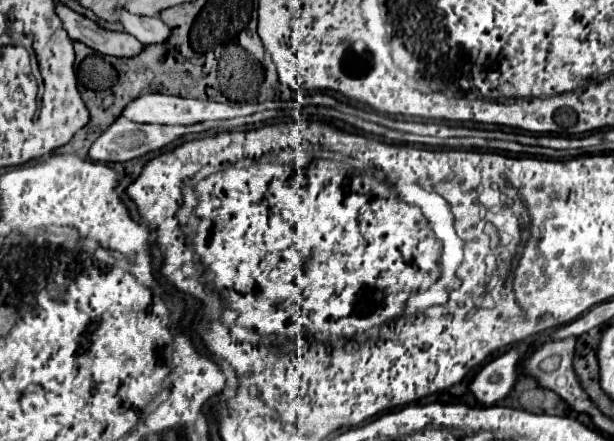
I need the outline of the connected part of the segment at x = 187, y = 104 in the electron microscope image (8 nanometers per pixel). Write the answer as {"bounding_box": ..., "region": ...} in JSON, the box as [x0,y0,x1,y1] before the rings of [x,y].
{"bounding_box":[124,93,278,125],"region":[[[148,93],[142,95],[134,101],[128,103],[128,107],[124,109],[124,117],[132,119],[136,123],[160,123],[160,125],[194,125],[194,123],[202,123],[202,121],[218,121],[218,119],[234,119],[234,117],[244,117],[244,115],[252,115],[264,109],[278,109],[278,103],[274,101],[266,101],[266,103],[258,103],[258,105],[224,105],[224,103],[216,103],[216,101],[200,101],[200,99],[182,99],[182,97],[174,97],[174,95],[162,95],[162,93]]]}

